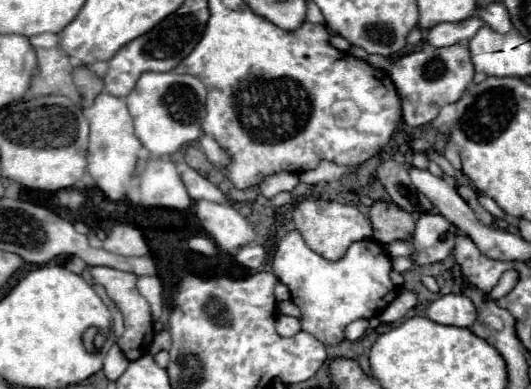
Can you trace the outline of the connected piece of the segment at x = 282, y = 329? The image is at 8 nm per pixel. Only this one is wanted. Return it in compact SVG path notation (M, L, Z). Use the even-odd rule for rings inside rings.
M280 315L276 319L276 333L280 337L292 337L292 331L300 331L298 319L296 317L288 317L288 315Z

